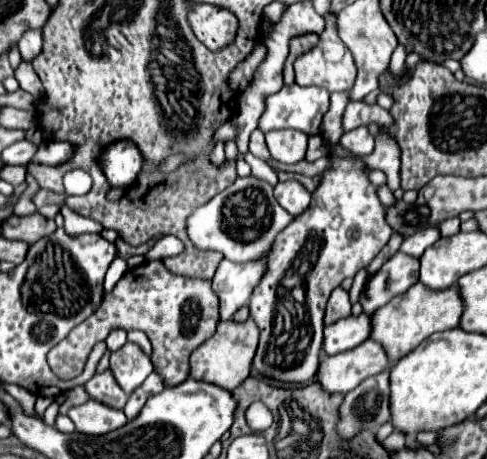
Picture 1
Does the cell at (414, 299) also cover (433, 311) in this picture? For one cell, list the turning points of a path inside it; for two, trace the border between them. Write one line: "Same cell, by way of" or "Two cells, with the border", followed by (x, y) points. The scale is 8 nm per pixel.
Same cell, by way of (424, 305)

